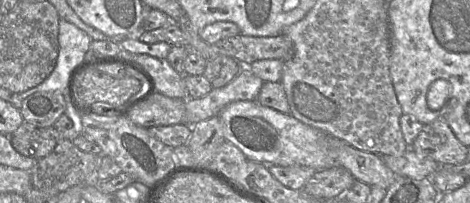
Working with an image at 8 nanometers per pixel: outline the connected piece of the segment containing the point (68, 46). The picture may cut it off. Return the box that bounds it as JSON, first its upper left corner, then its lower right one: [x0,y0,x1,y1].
[19,20,92,101]

